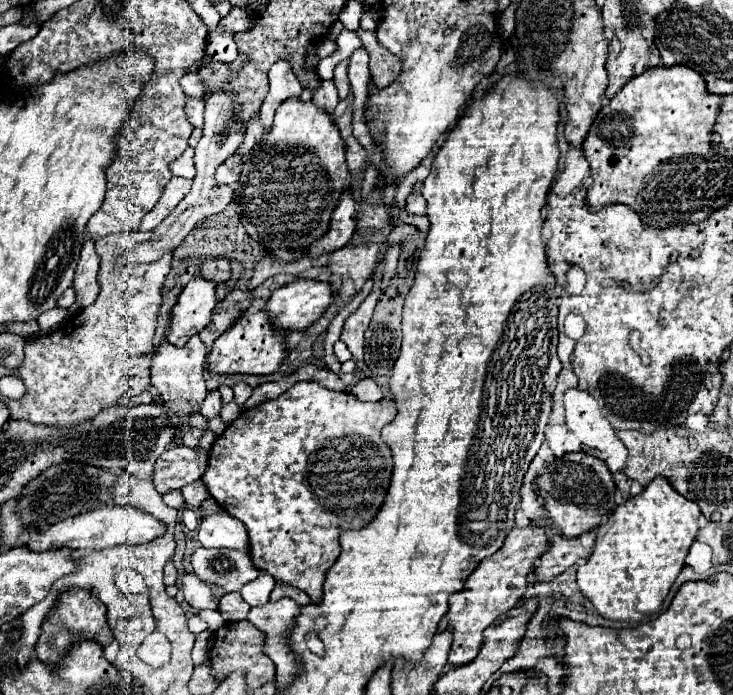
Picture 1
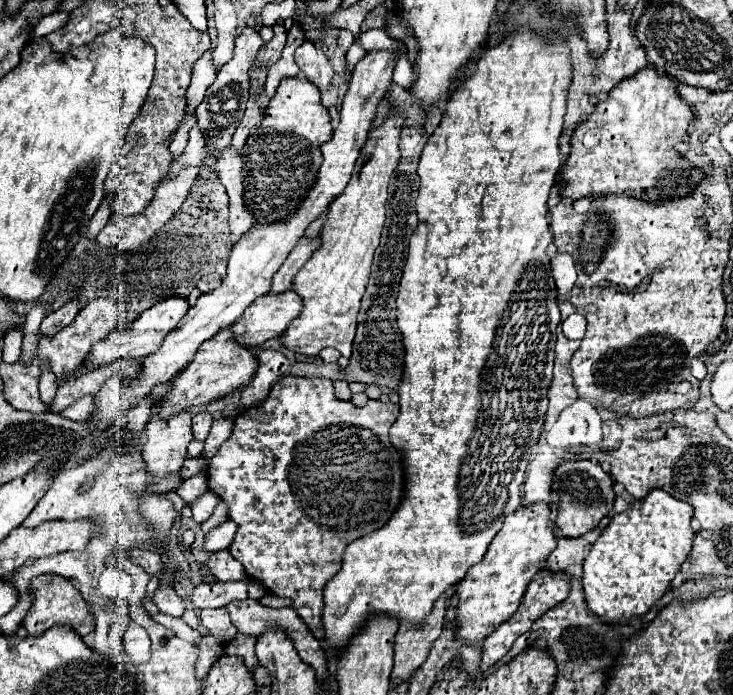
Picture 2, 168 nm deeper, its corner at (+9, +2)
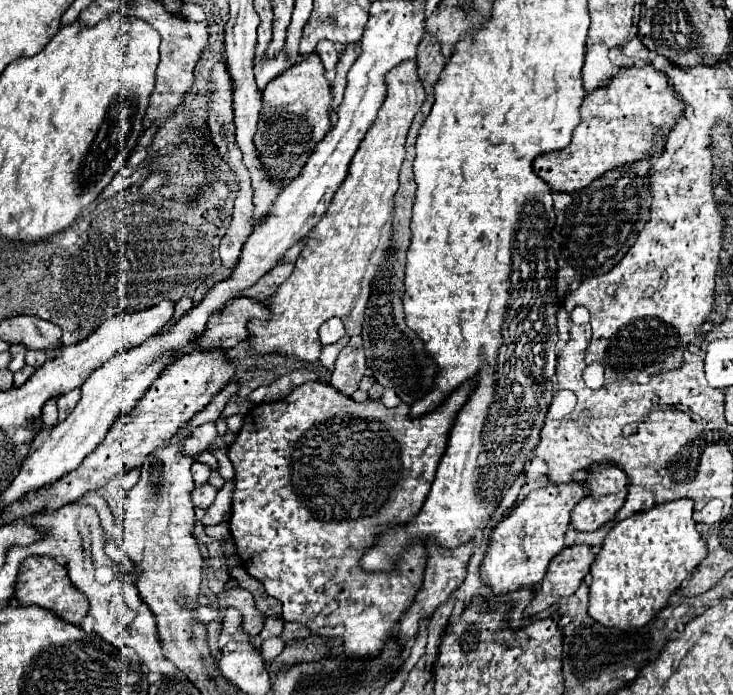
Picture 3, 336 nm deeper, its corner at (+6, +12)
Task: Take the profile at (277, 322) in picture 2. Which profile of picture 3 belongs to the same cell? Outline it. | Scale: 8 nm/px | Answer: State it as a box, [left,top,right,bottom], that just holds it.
[176,298,266,356]

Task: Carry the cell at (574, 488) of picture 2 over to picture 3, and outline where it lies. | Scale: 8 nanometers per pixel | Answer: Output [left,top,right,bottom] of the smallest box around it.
[572,464,628,532]

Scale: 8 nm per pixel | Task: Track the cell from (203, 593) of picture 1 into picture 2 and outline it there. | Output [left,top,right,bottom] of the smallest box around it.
[191,582,247,608]

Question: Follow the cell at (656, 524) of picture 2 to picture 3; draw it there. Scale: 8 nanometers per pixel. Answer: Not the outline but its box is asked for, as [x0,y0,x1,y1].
[588,500,706,628]

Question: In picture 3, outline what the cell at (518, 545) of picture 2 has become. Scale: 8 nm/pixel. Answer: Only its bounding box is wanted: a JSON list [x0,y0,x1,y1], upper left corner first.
[480,482,590,594]

